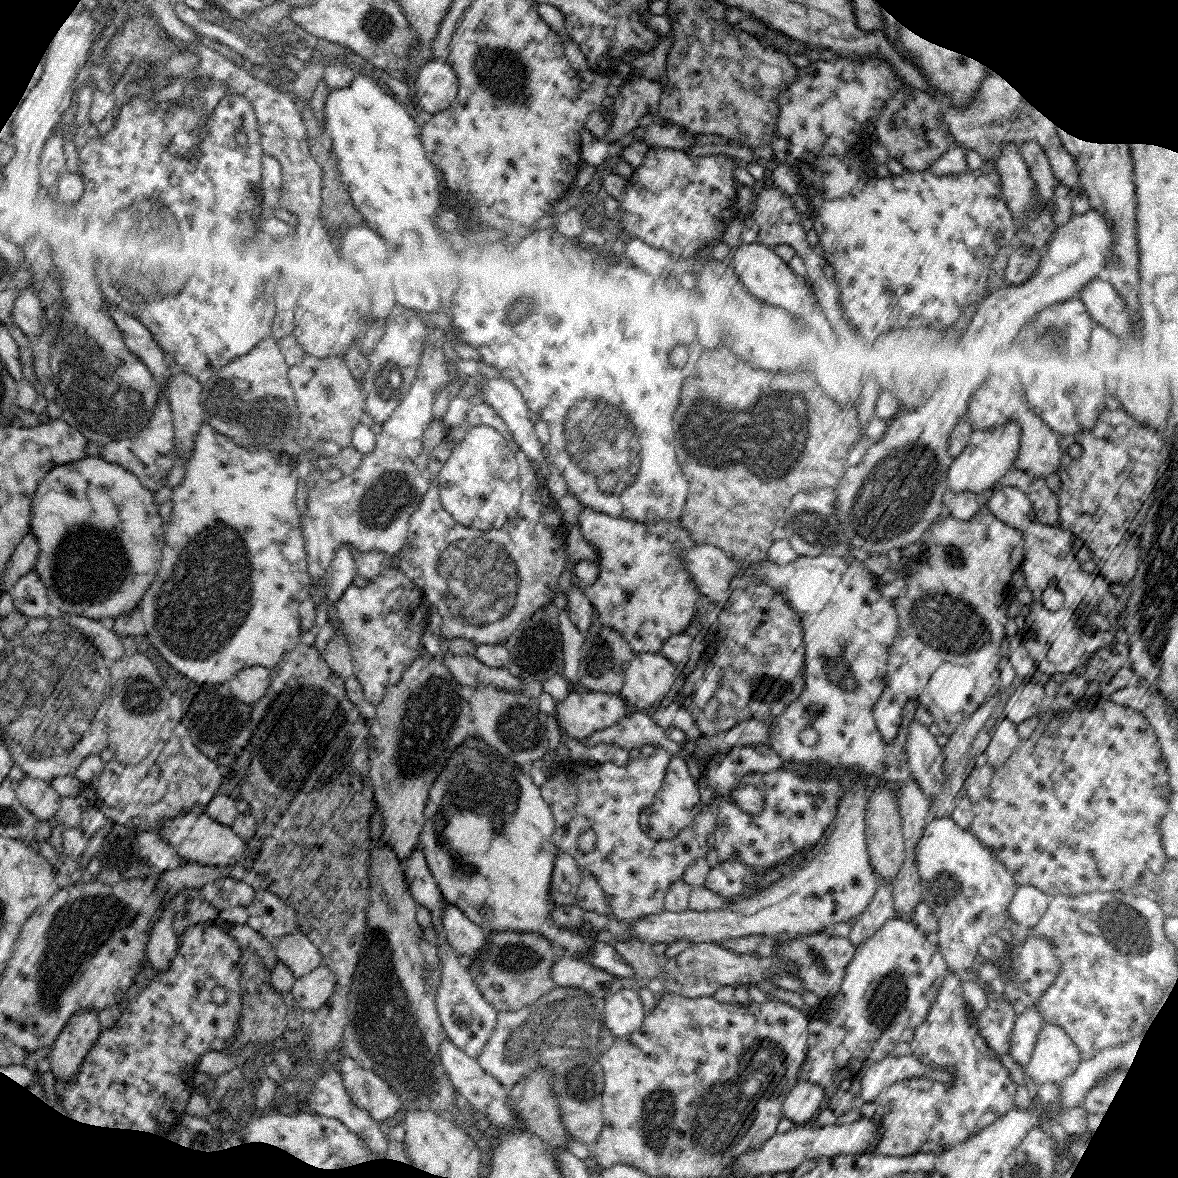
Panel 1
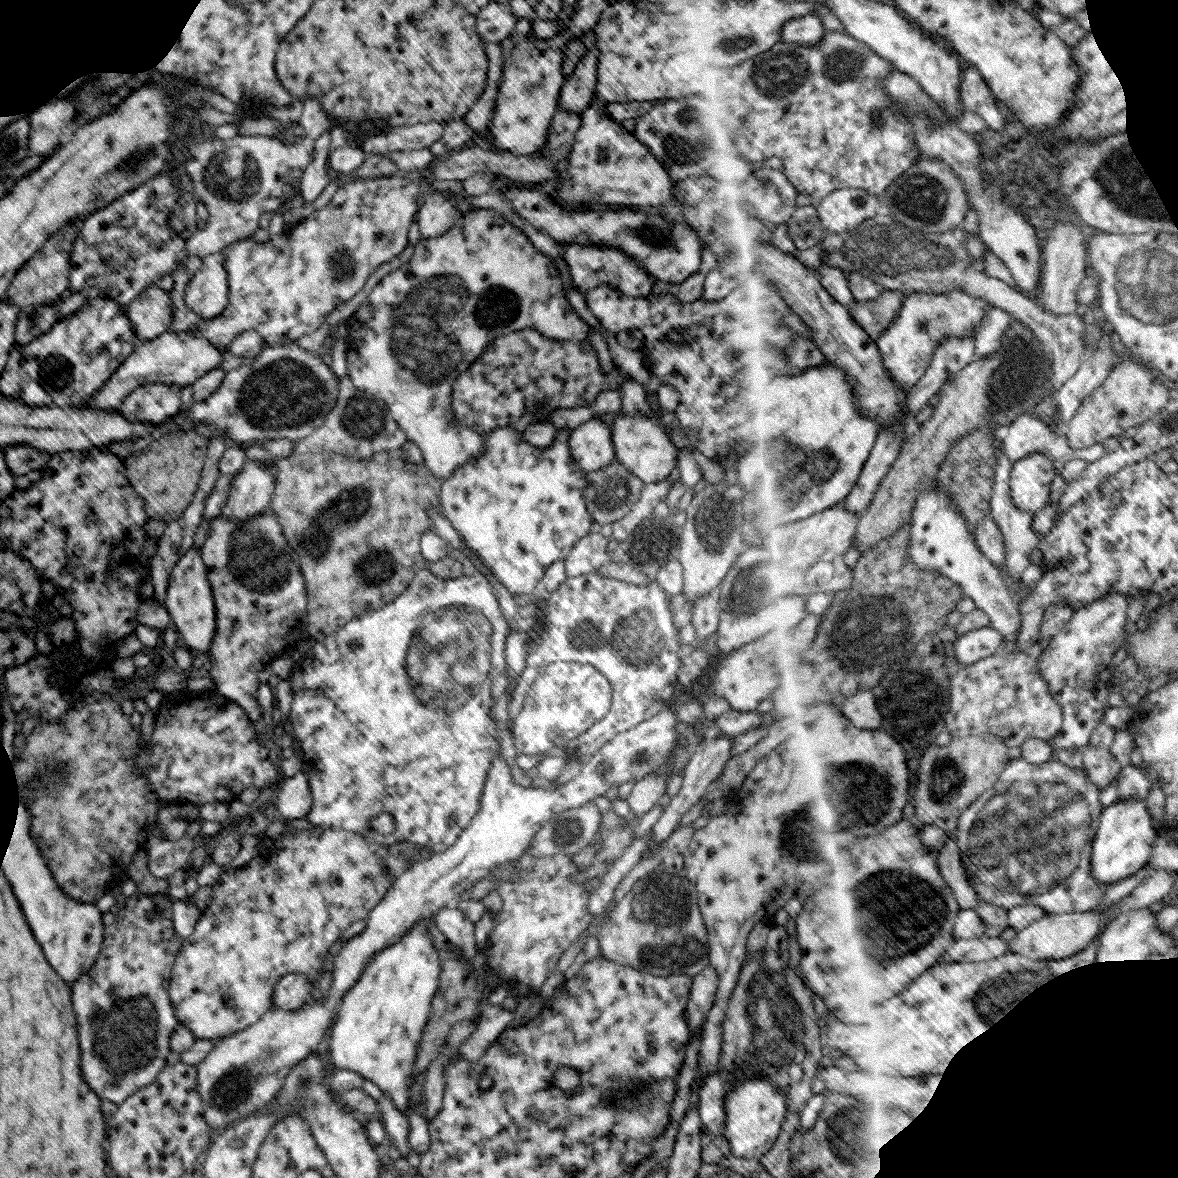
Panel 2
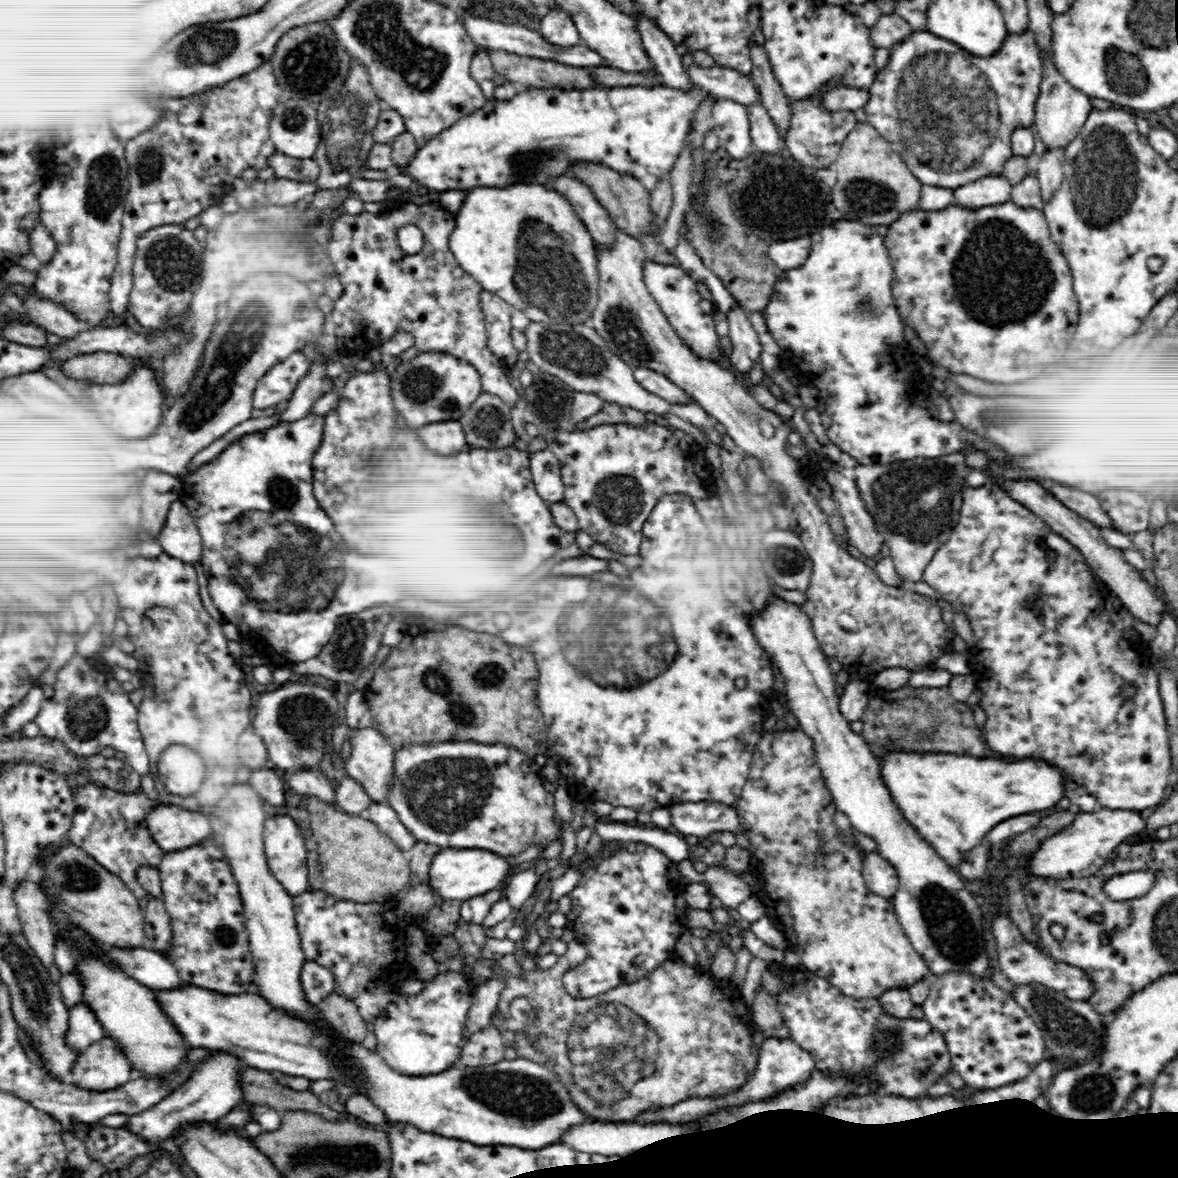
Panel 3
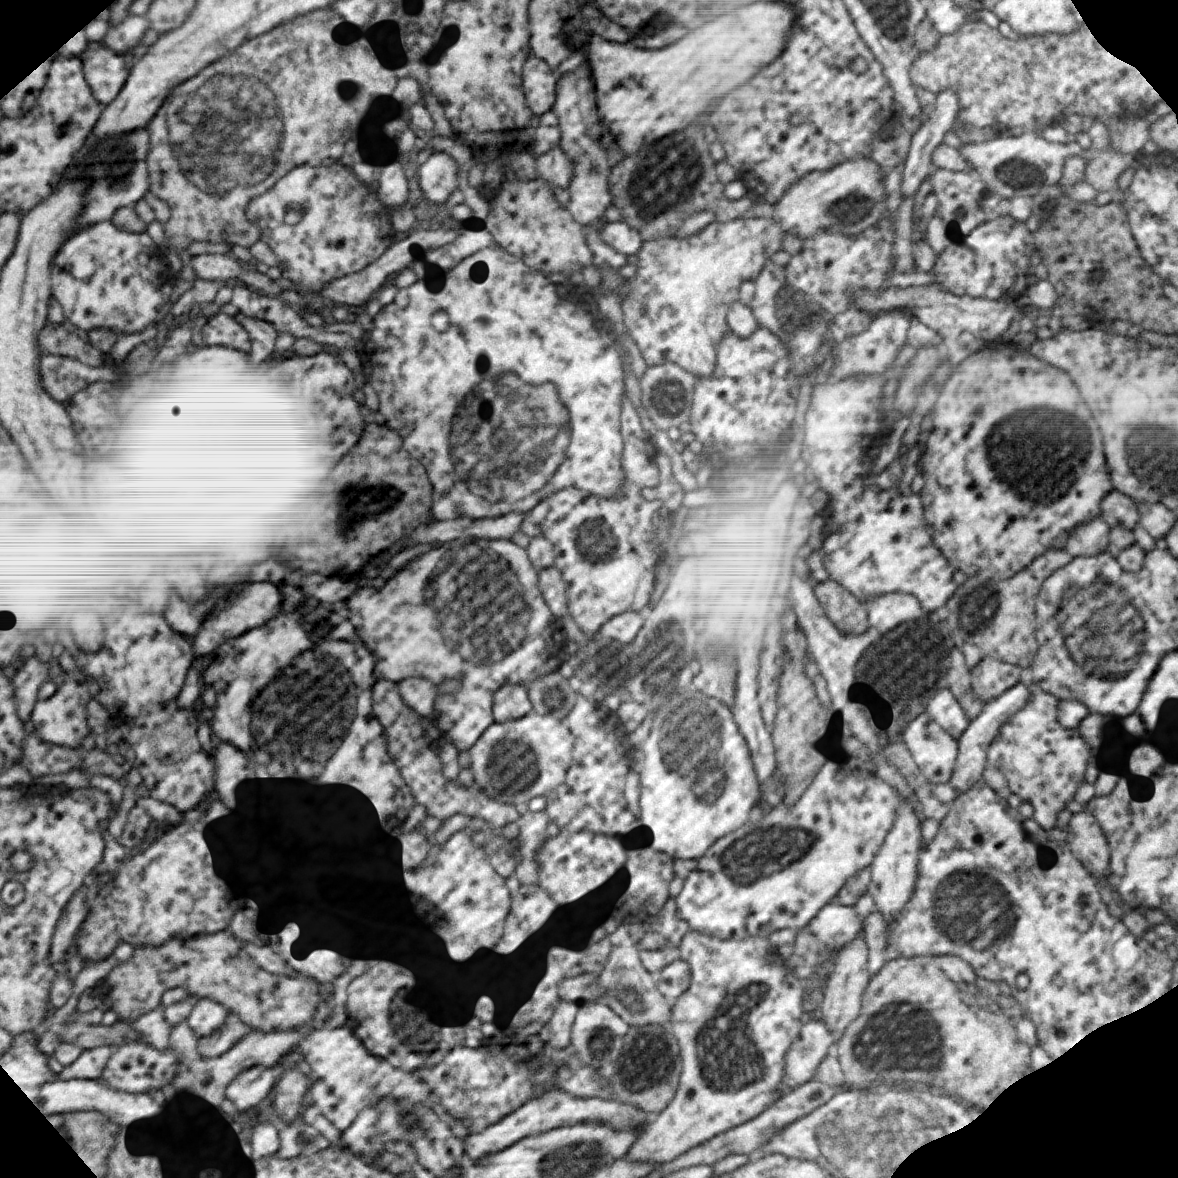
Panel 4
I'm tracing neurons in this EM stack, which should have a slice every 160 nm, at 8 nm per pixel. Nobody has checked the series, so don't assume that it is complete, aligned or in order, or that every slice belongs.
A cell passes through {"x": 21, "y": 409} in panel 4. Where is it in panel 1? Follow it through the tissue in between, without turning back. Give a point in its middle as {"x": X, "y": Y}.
{"x": 987, "y": 456}

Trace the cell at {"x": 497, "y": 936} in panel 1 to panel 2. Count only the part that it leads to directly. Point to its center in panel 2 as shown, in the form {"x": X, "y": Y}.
{"x": 874, "y": 317}

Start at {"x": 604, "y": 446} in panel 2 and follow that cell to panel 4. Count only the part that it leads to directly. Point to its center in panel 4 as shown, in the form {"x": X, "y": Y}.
{"x": 510, "y": 701}

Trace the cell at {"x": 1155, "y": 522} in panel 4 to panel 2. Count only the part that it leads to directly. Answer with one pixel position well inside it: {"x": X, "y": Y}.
{"x": 985, "y": 949}

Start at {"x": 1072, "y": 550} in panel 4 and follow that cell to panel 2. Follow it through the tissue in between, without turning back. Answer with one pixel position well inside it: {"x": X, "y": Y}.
{"x": 951, "y": 870}

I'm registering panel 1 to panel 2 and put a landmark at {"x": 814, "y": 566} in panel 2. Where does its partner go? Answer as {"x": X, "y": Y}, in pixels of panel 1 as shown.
{"x": 391, "y": 740}

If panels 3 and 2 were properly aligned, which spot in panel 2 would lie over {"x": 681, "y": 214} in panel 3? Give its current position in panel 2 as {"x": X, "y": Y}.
{"x": 865, "y": 603}

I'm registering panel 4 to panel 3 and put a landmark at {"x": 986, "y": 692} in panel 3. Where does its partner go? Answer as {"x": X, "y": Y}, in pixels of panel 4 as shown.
{"x": 747, "y": 161}

